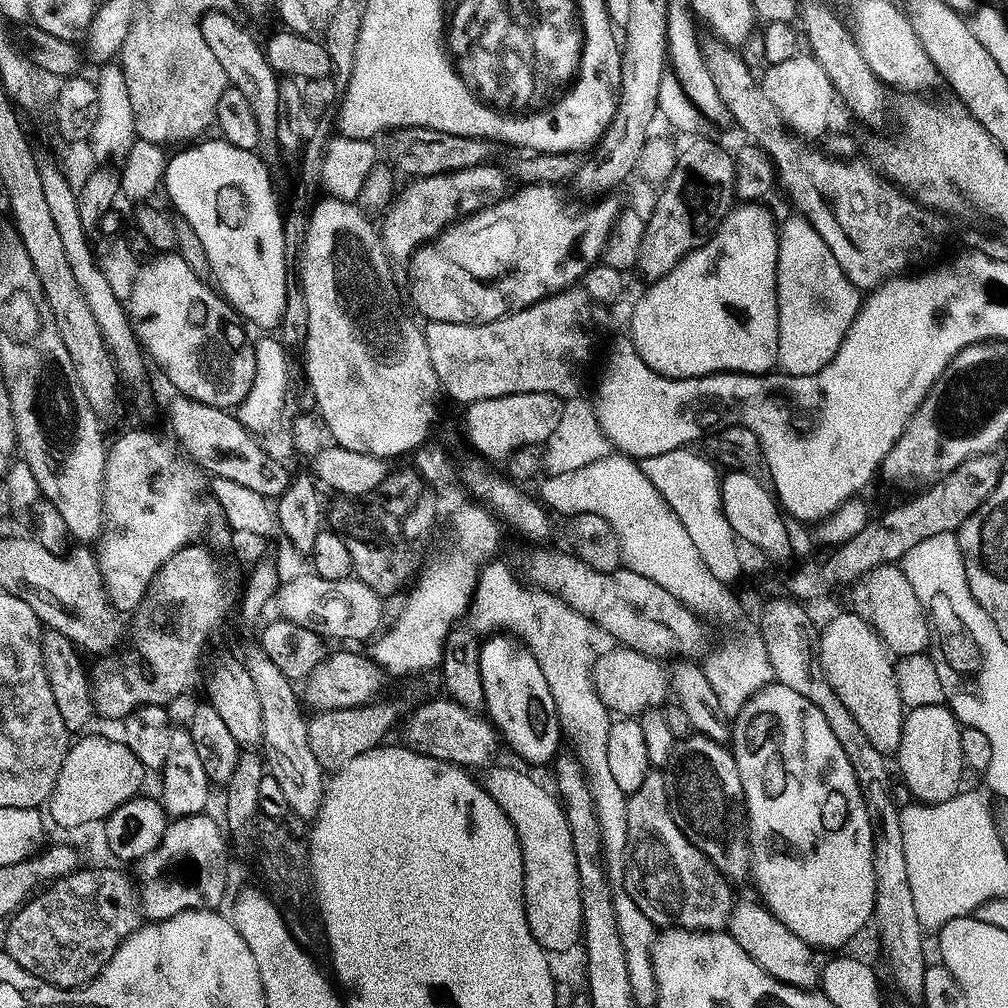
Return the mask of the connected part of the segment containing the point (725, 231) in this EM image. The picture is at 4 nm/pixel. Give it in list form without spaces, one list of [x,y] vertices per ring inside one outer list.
[[[740,202],[735,205],[720,224],[716,227],[716,232],[705,244],[695,248],[690,254],[670,270],[660,280],[651,281],[647,285],[644,297],[636,304],[636,309],[632,312],[632,329],[630,335],[632,344],[638,350],[638,354],[658,374],[669,376],[672,380],[685,380],[695,376],[705,376],[715,372],[749,372],[755,376],[765,372],[771,372],[777,367],[777,356],[779,354],[779,312],[776,301],[776,256],[779,254],[778,224],[772,221],[772,216],[763,208],[760,202]]]

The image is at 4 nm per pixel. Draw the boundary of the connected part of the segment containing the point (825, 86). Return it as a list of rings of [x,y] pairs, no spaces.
[[[797,54],[786,62],[771,65],[767,71],[764,80],[762,76],[762,87],[785,125],[800,138],[822,135],[828,128],[830,85],[820,63],[811,54]]]

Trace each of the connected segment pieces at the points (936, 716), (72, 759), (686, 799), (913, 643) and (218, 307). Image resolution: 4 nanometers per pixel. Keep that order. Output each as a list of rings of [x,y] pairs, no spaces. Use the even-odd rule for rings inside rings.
[[[947,703],[907,709],[901,726],[900,747],[894,753],[900,759],[899,779],[906,782],[913,797],[921,804],[946,802],[961,791],[960,779],[966,775],[962,758],[962,725]]]
[[[86,736],[69,747],[46,808],[51,818],[64,828],[79,830],[87,822],[105,821],[120,805],[135,797],[144,769],[127,747],[116,739]]]
[[[699,734],[677,739],[666,765],[664,789],[668,809],[678,830],[682,830],[682,834],[686,834],[686,838],[690,838],[690,842],[698,846],[709,860],[720,862],[720,859],[725,859],[734,819],[745,817],[742,778],[738,778],[738,766],[731,751]]]
[[[896,564],[878,566],[873,572],[868,573],[866,583],[868,583],[864,588],[864,596],[868,599],[866,616],[889,653],[896,658],[927,653],[932,638],[928,615],[924,612],[922,602],[918,602],[918,594],[914,594],[914,586],[910,586],[910,578],[906,578],[903,567]]]
[[[160,254],[155,258],[149,259],[137,271],[132,298],[126,304],[132,329],[136,331],[141,348],[150,357],[151,363],[153,360],[164,367],[169,382],[176,387],[179,395],[188,396],[206,406],[235,409],[244,401],[246,394],[250,394],[256,373],[256,350],[250,340],[248,344],[245,325],[223,295],[200,280],[198,274],[194,274],[194,270],[182,262],[179,254]]]

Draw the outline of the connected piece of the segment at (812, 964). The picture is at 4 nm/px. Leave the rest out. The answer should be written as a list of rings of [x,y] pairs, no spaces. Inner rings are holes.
[[[753,900],[733,903],[726,929],[728,935],[738,942],[738,946],[742,946],[742,950],[746,950],[746,954],[750,954],[750,958],[754,958],[754,962],[758,962],[758,966],[762,966],[762,970],[766,970],[766,974],[795,988],[815,989],[822,971],[821,965],[816,965],[817,953],[806,942],[802,942],[794,930],[786,930],[786,926],[778,922],[778,918],[774,918],[774,914],[763,903]]]

